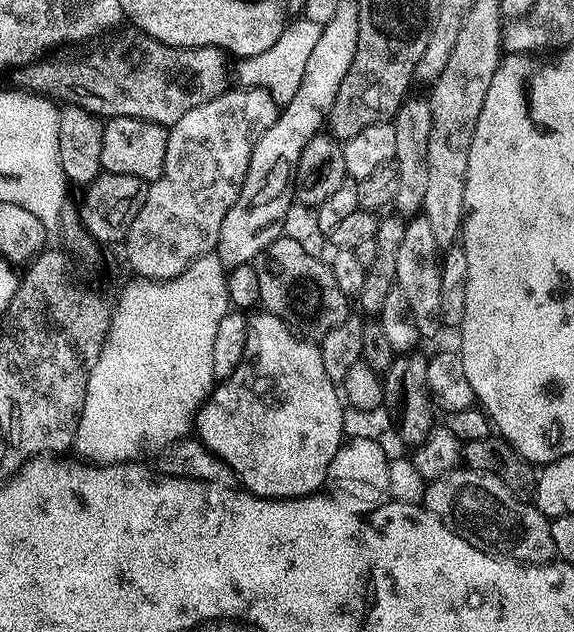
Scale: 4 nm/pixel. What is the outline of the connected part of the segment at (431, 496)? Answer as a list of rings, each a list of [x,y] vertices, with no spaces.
[[[461,466],[431,481],[424,489],[422,504],[478,550],[518,560],[525,566],[549,563],[556,556],[549,517],[540,513],[535,503],[528,501],[527,504],[516,496],[519,495],[500,476]]]

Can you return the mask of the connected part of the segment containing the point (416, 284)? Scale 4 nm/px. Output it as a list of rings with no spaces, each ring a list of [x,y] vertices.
[[[424,215],[411,217],[405,223],[402,242],[396,251],[396,287],[406,294],[410,302],[410,314],[418,326],[421,337],[428,338],[440,328],[442,308],[442,278],[440,277],[441,253],[434,242],[434,233],[430,231],[430,222]]]

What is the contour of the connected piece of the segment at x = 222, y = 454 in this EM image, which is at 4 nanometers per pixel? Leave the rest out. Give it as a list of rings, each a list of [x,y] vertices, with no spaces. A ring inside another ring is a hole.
[[[256,310],[248,316],[246,346],[242,354],[242,362],[238,362],[235,370],[213,387],[208,399],[200,407],[200,411],[196,413],[194,428],[198,433],[199,440],[215,456],[219,456],[222,462],[226,462],[226,466],[230,466],[230,470],[236,475],[237,481],[247,491],[253,492],[255,496],[265,496],[268,500],[293,500],[299,496],[311,496],[319,493],[325,487],[330,462],[334,462],[334,454],[338,454],[341,444],[346,439],[343,428],[343,414],[345,409],[346,404],[342,399],[341,393],[338,391],[337,385],[326,374],[321,349],[311,339],[301,338],[274,314],[263,310]]]

